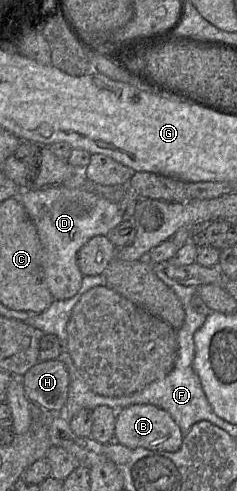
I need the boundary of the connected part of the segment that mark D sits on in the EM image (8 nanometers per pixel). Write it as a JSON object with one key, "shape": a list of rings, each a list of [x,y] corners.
{"shape":[[[63,184],[41,189],[21,189],[17,198],[36,227],[42,247],[42,269],[53,299],[72,298],[78,292],[83,278],[77,264],[78,251],[92,237],[106,236],[123,221],[120,208],[93,191],[69,188]]]}

